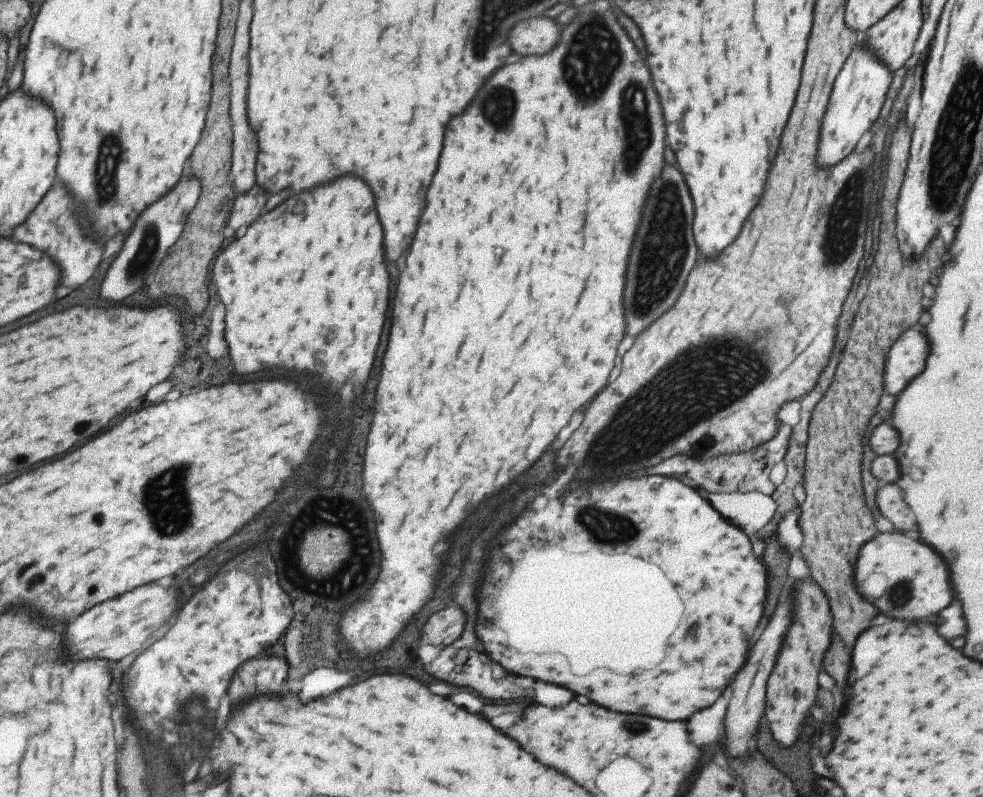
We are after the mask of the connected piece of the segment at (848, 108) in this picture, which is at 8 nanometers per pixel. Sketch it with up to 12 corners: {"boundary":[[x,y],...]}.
{"boundary":[[861,44],[836,77],[815,160],[832,168],[876,125],[891,70]]}

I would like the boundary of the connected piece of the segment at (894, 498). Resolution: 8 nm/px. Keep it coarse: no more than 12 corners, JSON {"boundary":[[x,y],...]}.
{"boundary":[[897,484],[880,486],[876,504],[896,531],[910,532],[916,520]]}

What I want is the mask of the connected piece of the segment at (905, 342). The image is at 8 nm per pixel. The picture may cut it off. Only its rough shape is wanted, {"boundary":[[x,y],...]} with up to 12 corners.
{"boundary":[[922,324],[907,328],[885,358],[883,387],[897,396],[924,370]]}

